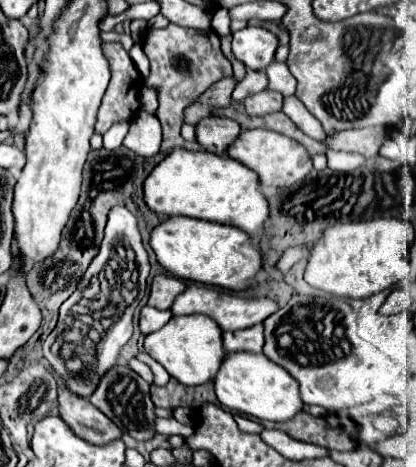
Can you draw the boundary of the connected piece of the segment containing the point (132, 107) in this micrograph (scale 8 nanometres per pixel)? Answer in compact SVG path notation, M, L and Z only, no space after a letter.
M109 42L109 44L103 44L101 48L103 48L103 56L109 62L109 68L111 68L111 82L109 82L109 86L105 90L105 96L103 96L103 102L99 106L99 116L97 116L97 124L95 124L97 134L105 134L117 122L133 120L133 116L141 108L139 92L143 88L143 76L139 74L133 60L129 58L129 54L125 52L125 48L119 42Z

